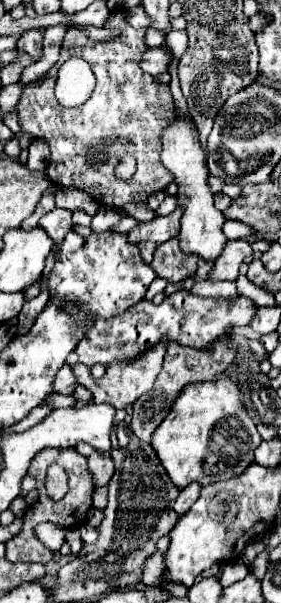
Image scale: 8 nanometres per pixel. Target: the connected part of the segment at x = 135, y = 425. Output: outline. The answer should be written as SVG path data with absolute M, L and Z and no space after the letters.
M218 340L214 342L212 350L196 350L196 348L188 348L188 346L180 346L178 342L168 342L166 346L166 356L164 356L164 368L158 374L154 388L146 394L142 394L132 406L134 406L134 418L130 422L134 434L142 440L142 442L150 442L154 430L160 426L160 422L166 418L174 398L180 394L180 390L190 384L190 382L200 382L200 380L208 380L208 378L216 378L220 372L228 370L230 362L236 358L236 350L224 342Z

